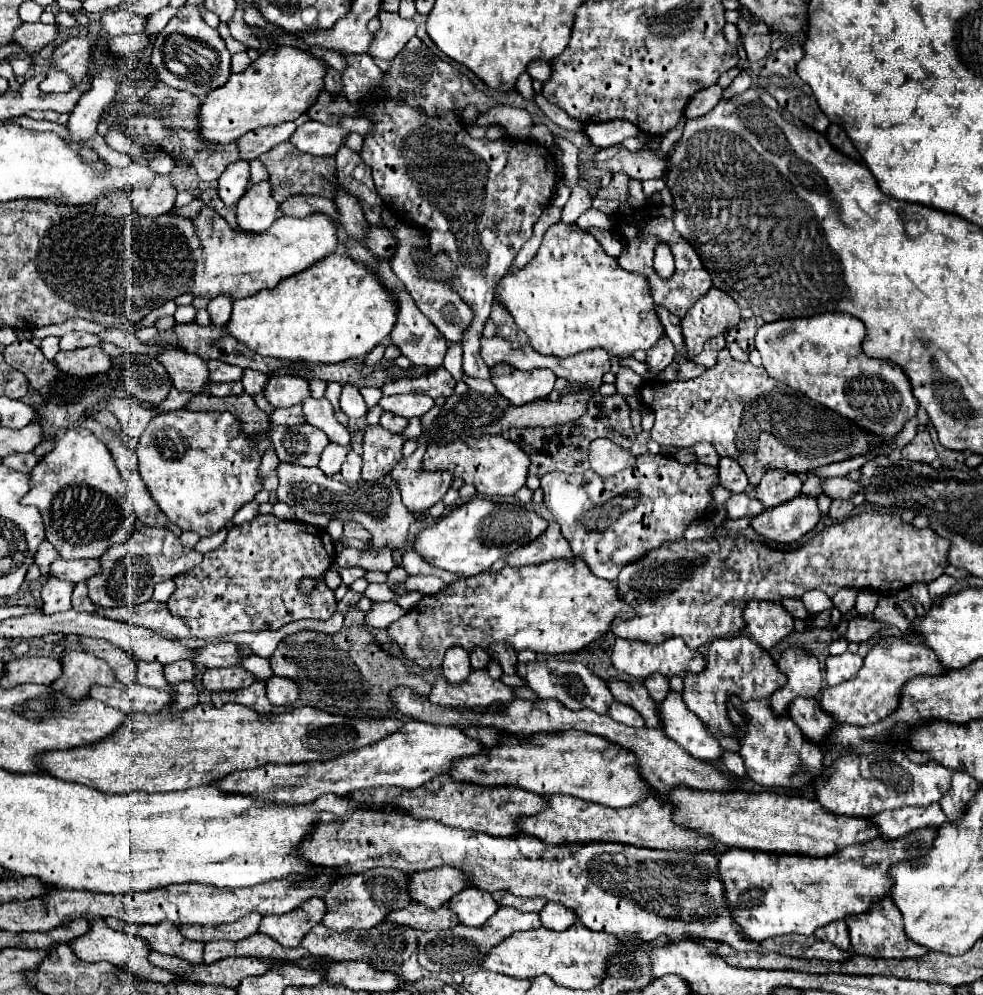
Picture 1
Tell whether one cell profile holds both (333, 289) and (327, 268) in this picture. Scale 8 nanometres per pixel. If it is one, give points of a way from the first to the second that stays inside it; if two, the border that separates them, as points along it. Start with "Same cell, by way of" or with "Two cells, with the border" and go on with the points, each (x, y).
Same cell, by way of (341, 280)

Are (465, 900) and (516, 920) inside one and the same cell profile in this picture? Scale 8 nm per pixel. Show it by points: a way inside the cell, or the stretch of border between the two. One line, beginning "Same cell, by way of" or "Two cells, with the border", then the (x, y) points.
Two cells, with the border (460, 924), (471, 928), (482, 927), (494, 913), (498, 912), (501, 906)

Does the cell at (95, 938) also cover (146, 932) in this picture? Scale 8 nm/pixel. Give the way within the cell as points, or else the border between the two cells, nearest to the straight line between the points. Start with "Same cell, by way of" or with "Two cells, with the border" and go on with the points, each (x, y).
Two cells, with the border (104, 920), (110, 929), (123, 931), (132, 937), (146, 940), (151, 950)

